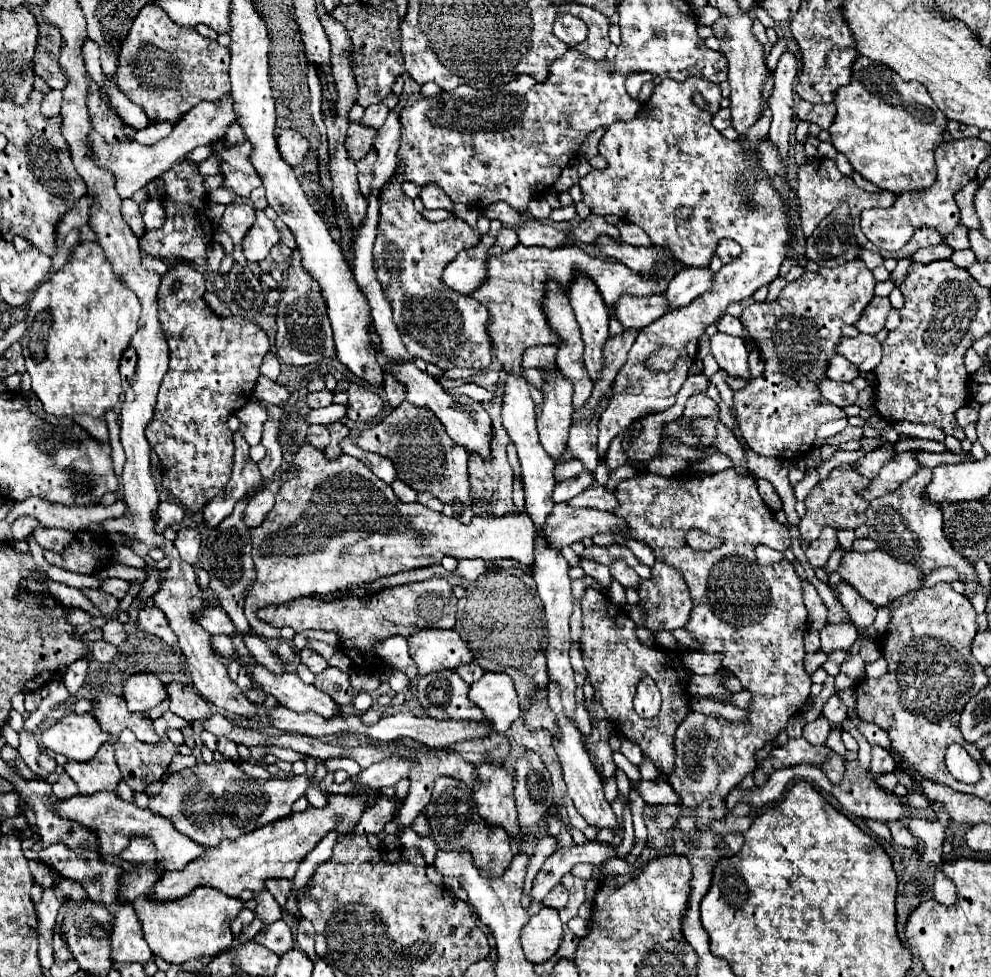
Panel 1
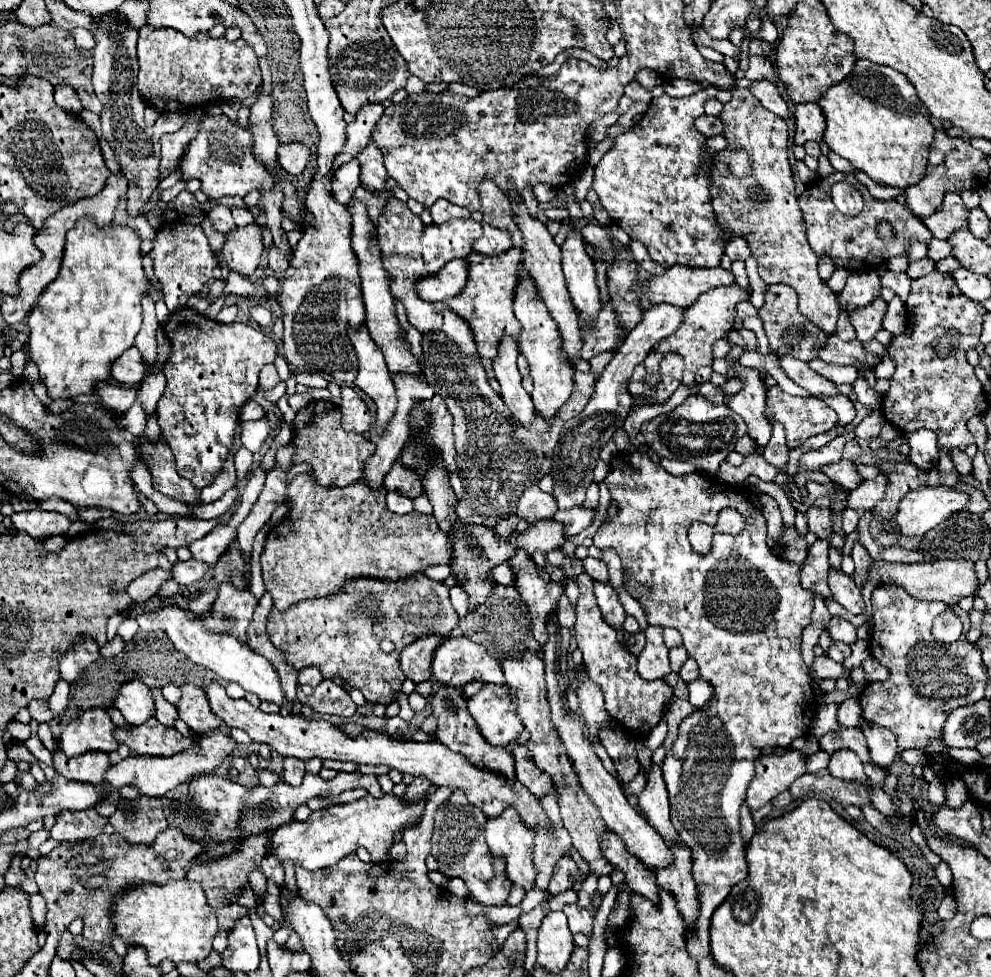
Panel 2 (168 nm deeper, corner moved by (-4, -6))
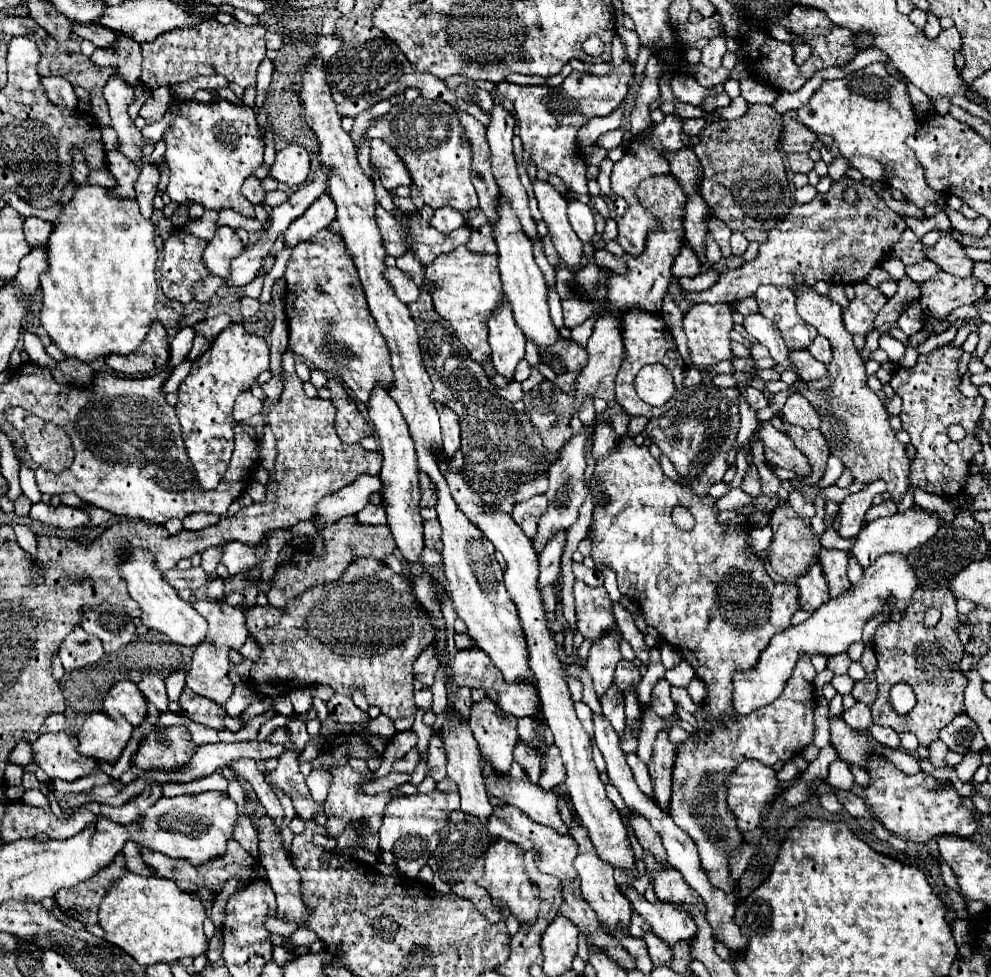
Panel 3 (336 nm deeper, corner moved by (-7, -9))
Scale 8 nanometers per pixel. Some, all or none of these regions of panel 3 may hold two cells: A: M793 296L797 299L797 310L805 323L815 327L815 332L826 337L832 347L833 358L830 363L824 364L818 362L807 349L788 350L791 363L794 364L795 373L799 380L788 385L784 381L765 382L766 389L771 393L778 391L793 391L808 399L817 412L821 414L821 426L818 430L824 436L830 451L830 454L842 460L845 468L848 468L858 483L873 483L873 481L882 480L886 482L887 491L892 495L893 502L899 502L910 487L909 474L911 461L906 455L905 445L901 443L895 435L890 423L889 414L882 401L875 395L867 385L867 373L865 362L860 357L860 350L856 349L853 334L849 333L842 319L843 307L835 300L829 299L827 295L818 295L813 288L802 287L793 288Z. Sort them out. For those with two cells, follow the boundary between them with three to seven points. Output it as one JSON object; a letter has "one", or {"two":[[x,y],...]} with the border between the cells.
{"A":{"two":[[825,364],[826,374],[823,377],[799,380]]}}

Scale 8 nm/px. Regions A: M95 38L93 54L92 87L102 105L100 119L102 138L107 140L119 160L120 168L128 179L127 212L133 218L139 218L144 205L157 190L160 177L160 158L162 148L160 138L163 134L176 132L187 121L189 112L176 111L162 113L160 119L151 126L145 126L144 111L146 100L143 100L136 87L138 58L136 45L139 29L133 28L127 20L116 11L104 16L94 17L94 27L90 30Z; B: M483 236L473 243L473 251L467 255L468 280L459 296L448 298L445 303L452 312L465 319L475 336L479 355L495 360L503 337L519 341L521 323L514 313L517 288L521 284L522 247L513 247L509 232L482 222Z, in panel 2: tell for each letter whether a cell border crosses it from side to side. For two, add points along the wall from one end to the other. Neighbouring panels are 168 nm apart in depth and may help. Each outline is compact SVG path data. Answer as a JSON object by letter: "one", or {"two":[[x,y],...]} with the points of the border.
{"A":"one","B":{"two":[[512,247],[491,256],[474,252]]}}

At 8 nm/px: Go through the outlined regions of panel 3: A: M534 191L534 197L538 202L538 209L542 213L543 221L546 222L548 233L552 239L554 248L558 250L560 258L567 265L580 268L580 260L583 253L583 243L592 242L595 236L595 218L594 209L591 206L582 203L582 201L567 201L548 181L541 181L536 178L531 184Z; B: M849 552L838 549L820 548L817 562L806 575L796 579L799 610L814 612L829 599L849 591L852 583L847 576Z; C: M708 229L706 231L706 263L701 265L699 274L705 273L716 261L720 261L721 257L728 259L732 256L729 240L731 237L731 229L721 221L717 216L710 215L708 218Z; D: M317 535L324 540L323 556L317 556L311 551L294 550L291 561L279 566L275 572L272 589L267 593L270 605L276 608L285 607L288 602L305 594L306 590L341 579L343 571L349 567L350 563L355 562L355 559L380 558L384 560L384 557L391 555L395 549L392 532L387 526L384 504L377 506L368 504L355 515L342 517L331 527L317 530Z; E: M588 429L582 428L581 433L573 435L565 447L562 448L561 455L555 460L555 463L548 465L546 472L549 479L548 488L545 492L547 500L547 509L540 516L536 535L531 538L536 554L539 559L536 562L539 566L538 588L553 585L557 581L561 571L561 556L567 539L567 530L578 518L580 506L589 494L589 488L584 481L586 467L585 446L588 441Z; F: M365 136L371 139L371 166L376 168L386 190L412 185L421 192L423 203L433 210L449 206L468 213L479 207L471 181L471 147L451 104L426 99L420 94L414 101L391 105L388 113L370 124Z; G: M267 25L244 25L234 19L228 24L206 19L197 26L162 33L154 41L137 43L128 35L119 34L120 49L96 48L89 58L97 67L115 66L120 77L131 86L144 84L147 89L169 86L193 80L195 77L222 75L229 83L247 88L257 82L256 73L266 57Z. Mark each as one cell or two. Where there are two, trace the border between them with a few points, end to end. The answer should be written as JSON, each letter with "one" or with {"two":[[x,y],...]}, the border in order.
{"A":{"two":[[568,202],[566,205],[566,218],[574,233],[583,242]]},"B":{"two":[[817,561],[821,566],[828,595],[831,598]]},"C":{"two":[[709,230],[716,243],[722,256]]},"D":{"two":[[353,515],[354,519],[363,525],[386,525]]},"E":{"two":[[566,530],[564,528],[558,530],[538,553]]},"F":{"two":[[371,139],[375,137],[381,138],[395,152],[409,172],[412,184]]},"G":{"two":[[139,44],[141,50],[140,78],[142,83]]}}

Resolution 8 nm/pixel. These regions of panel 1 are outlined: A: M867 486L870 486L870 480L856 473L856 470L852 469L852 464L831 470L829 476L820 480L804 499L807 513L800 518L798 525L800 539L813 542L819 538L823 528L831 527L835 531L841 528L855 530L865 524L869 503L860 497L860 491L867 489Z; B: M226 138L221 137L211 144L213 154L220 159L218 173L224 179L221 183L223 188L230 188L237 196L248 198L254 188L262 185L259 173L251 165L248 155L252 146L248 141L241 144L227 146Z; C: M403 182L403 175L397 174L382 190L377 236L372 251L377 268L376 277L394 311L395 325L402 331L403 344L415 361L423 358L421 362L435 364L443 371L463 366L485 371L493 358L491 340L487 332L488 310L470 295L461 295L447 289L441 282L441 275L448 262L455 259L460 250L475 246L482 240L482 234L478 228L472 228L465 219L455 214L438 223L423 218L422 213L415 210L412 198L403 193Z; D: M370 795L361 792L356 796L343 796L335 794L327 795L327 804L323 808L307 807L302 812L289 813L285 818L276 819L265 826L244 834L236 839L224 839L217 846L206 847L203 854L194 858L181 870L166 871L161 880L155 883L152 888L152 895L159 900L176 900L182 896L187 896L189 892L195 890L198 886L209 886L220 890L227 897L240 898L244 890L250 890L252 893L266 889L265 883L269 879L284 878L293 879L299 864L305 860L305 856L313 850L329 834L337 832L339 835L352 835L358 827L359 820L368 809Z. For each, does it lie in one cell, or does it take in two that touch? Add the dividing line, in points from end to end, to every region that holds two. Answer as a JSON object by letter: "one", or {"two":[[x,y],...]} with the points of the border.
{"A":"one","B":"one","C":"one","D":"one"}

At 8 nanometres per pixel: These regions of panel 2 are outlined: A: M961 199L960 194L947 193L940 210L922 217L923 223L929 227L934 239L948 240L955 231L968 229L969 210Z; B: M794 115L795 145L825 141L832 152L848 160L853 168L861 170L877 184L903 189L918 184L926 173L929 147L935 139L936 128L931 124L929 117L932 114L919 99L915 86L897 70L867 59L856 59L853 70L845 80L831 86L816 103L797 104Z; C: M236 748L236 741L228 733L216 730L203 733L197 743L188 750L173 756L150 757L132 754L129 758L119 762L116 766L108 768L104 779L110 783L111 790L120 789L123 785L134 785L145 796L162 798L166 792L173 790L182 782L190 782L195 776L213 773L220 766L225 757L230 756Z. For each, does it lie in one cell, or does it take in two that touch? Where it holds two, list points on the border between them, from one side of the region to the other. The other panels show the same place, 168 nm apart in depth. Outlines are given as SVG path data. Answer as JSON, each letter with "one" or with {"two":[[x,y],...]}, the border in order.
{"A":"one","B":{"two":[[815,103],[819,106],[826,120],[822,140]]},"C":"one"}

